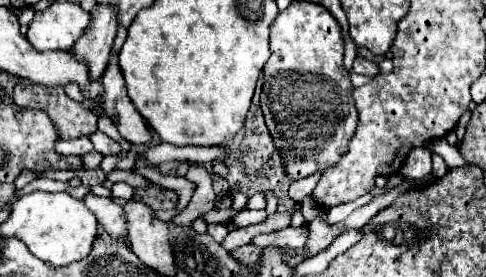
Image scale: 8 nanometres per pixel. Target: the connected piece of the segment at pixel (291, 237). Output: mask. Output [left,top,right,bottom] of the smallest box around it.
[251,223,309,249]

